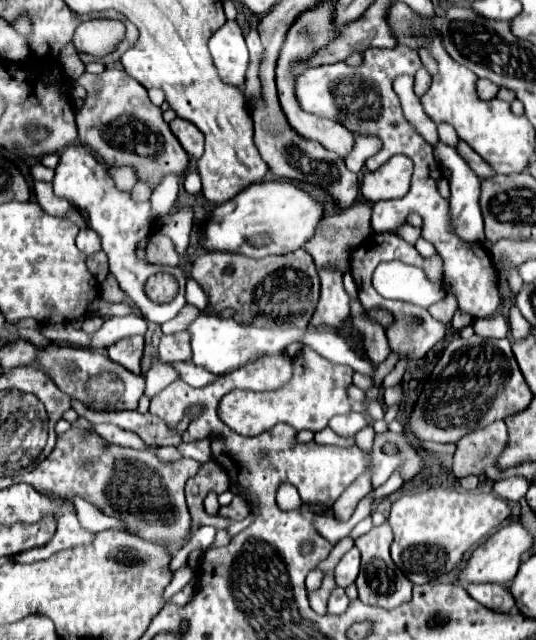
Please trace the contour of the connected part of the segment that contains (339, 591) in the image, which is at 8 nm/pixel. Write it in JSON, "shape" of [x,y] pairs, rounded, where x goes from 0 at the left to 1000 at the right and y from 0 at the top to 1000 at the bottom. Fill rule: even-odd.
{"shape":[[[627,919],[612,938],[612,959],[638,959],[649,950],[649,931],[642,928],[642,919]]]}

